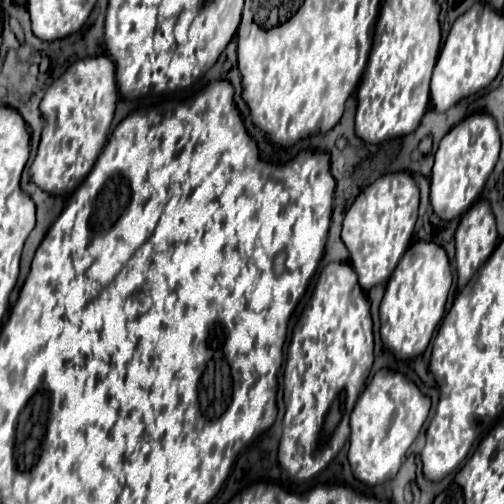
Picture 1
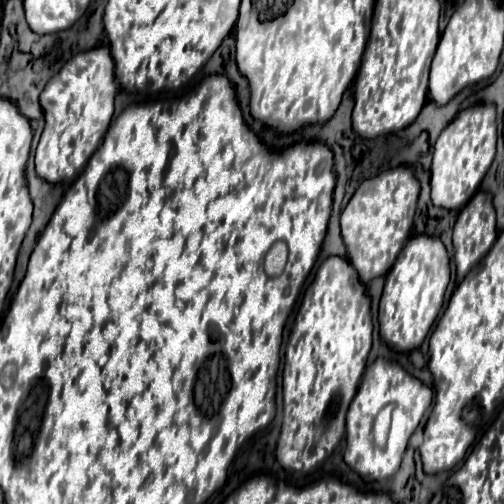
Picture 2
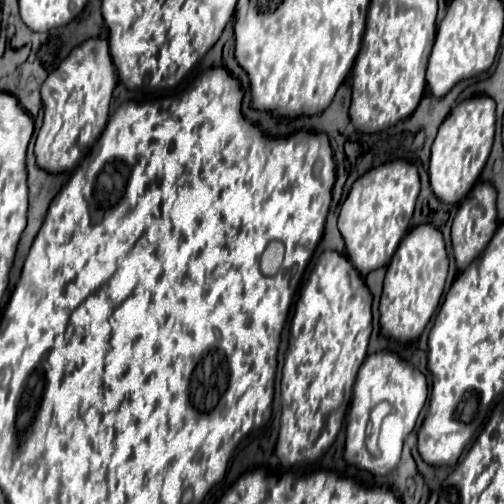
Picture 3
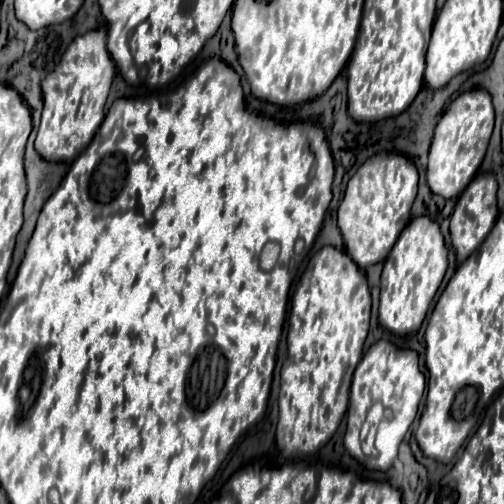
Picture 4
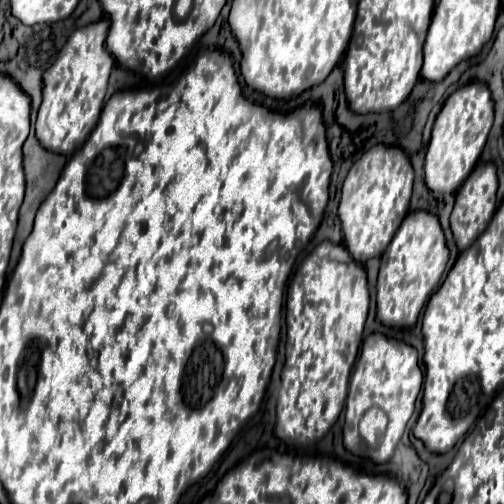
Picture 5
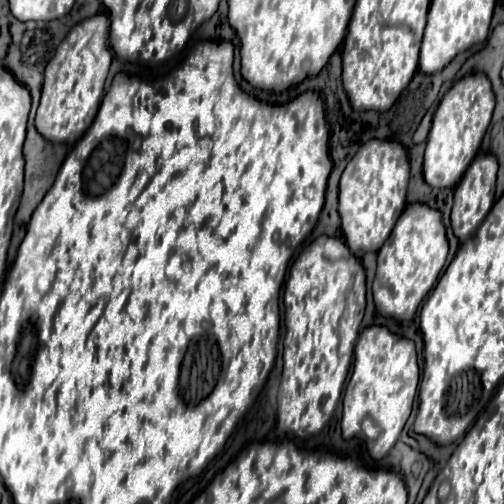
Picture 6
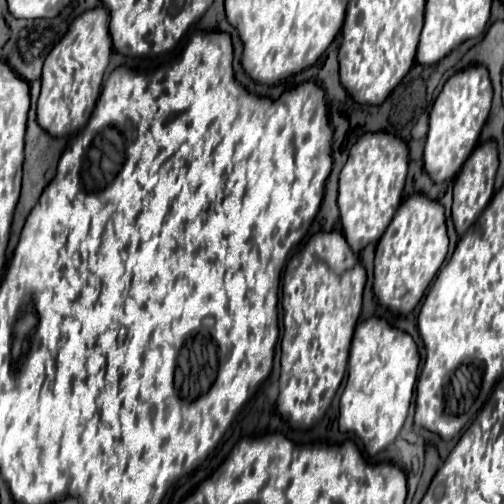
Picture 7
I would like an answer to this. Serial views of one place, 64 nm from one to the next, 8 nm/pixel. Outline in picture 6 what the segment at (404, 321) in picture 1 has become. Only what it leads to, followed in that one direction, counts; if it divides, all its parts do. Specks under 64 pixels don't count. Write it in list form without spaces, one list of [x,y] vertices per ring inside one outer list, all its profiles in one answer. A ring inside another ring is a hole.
[[[422,202],[408,204],[394,224],[388,240],[378,250],[378,268],[372,284],[374,304],[380,314],[396,320],[412,320],[424,296],[432,290],[448,258],[448,238],[442,212]]]

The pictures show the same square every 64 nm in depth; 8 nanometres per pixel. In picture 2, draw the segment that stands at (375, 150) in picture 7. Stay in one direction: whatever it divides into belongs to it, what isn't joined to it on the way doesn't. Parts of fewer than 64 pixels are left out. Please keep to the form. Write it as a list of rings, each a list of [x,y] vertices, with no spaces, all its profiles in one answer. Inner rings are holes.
[[[396,166],[376,174],[366,182],[360,182],[350,202],[342,210],[342,238],[348,250],[350,264],[356,268],[362,282],[384,276],[392,268],[398,252],[410,238],[418,192],[420,182],[414,176],[414,170],[410,166]]]

